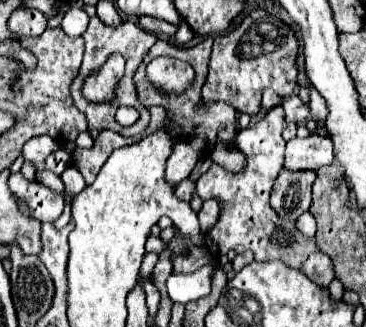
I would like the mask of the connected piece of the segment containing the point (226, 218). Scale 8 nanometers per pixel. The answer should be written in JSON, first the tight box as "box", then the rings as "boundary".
{"box":[197,106,335,288],"boundary":[[[277,106],[269,110],[259,122],[251,124],[245,130],[239,130],[237,148],[247,156],[245,172],[233,176],[221,166],[211,164],[211,168],[197,180],[197,196],[201,200],[215,198],[221,204],[217,224],[209,232],[205,232],[205,244],[211,252],[215,252],[215,256],[227,254],[229,250],[235,250],[239,254],[251,250],[255,254],[255,260],[281,260],[289,268],[303,272],[317,286],[329,288],[329,284],[335,278],[331,258],[321,252],[321,248],[315,244],[315,238],[307,238],[297,230],[295,220],[281,220],[269,204],[273,182],[277,174],[283,170],[283,124],[283,108]]]}

